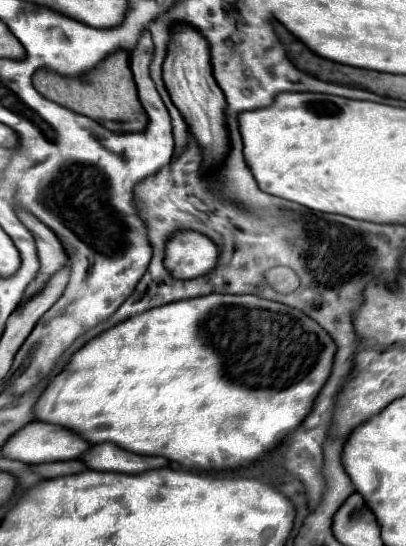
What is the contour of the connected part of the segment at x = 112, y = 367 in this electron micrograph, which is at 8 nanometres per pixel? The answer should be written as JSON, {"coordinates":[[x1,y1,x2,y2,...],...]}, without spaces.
{"coordinates":[[208,294,200,298,188,298,188,300,178,300,170,302,152,310,146,310,142,314,136,314,114,328,98,334,90,342,86,342,80,350,76,350,64,370,54,376,44,392,40,394,38,402,34,404,34,418,40,422,48,424,60,424,62,428,68,428,76,432,80,438,88,440,88,444,98,444,98,442,112,442,124,450,136,452,136,454,148,454,148,456,166,456,168,460,180,462,186,468,194,470,204,470,204,472,216,472,216,470,226,470,226,468,236,468,236,466,246,466,258,458,262,458,266,452,270,452,276,444,282,442,284,436,292,434,308,416,316,394,324,386,326,378,330,376,332,360,334,360,336,344,316,324,312,318,308,318,304,312,294,310,290,306,244,294,244,296,234,296,234,294]]}

